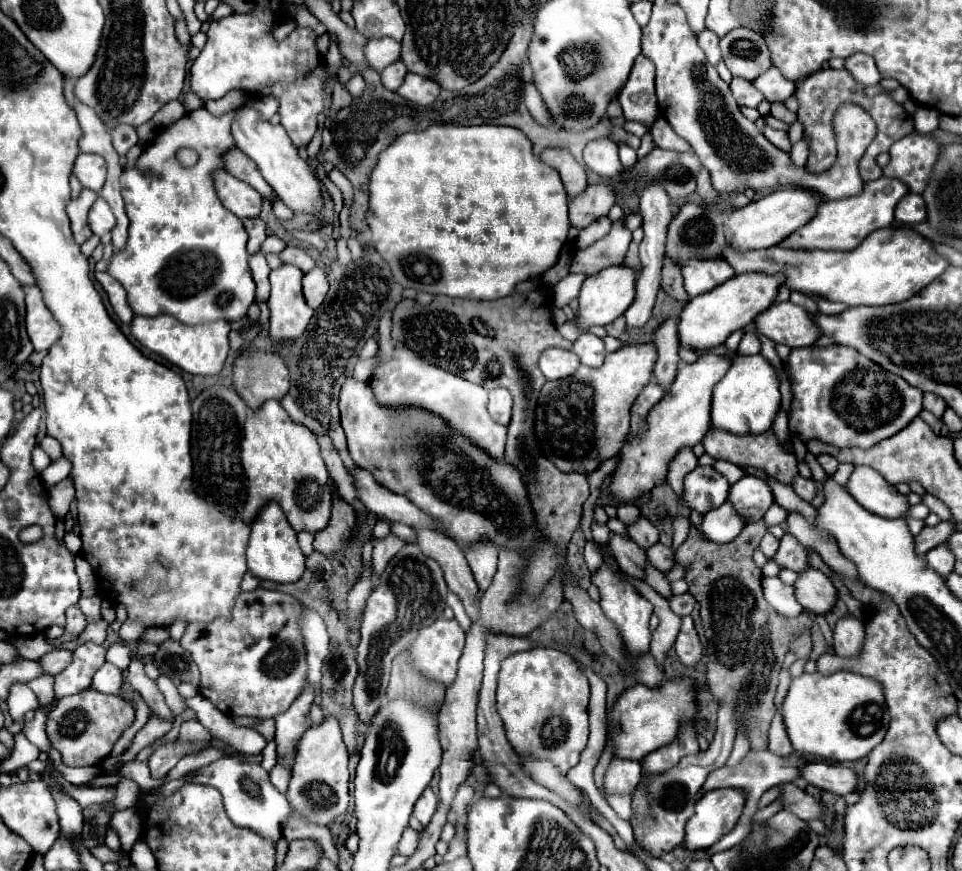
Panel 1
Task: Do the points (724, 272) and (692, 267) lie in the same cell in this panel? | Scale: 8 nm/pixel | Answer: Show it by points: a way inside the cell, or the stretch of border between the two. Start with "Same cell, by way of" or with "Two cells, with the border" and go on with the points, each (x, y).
Same cell, by way of (722, 273), (713, 269)

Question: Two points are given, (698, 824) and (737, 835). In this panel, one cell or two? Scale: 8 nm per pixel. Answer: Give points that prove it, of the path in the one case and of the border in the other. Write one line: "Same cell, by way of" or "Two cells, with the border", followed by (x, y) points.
Two cells, with the border (703, 793), (717, 789), (741, 790), (745, 794), (746, 799), (745, 806), (742, 808), (741, 816), (735, 828), (712, 847), (709, 847), (706, 852)

